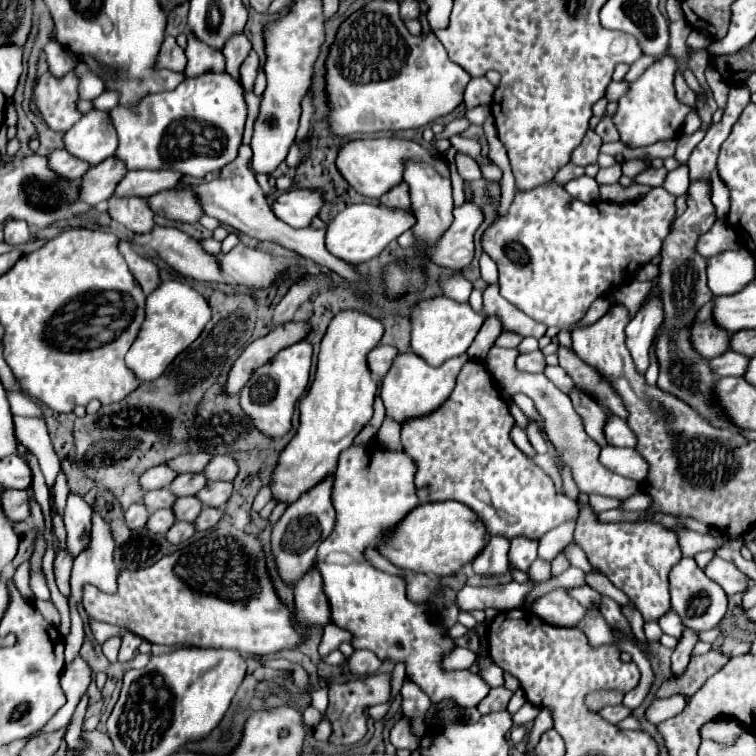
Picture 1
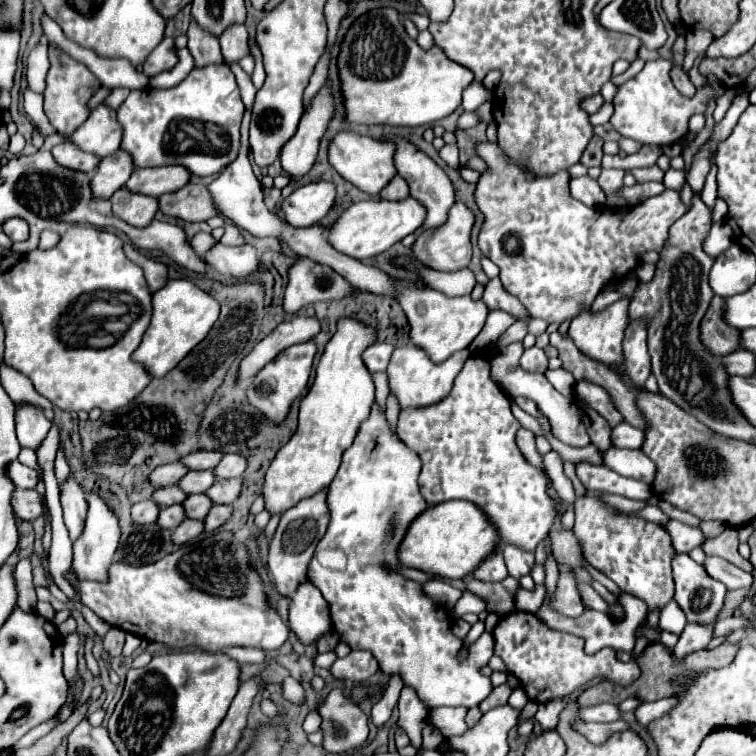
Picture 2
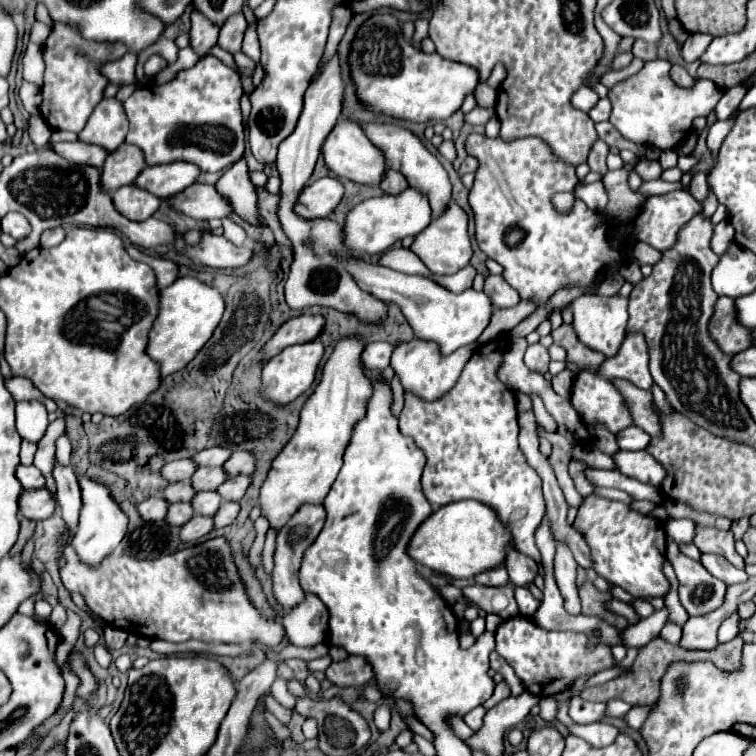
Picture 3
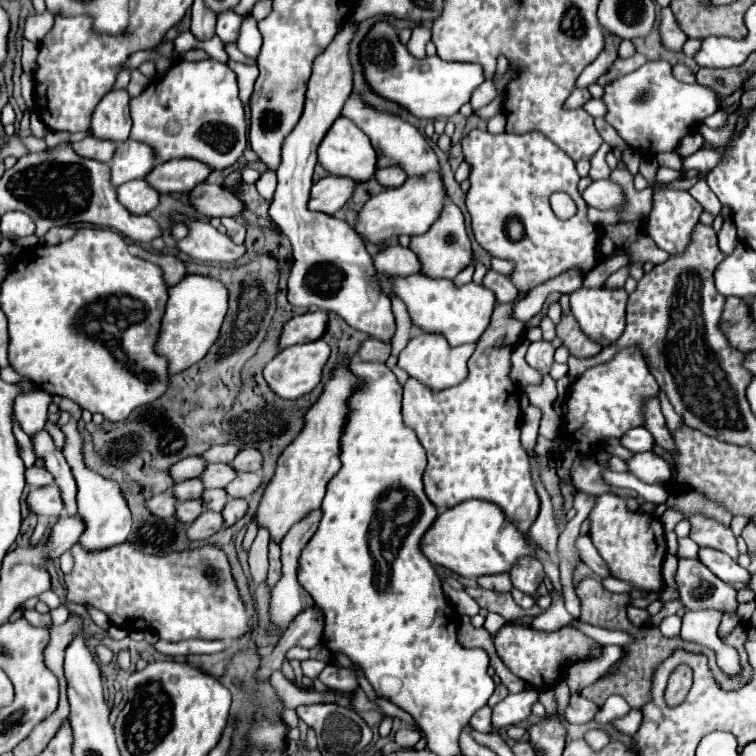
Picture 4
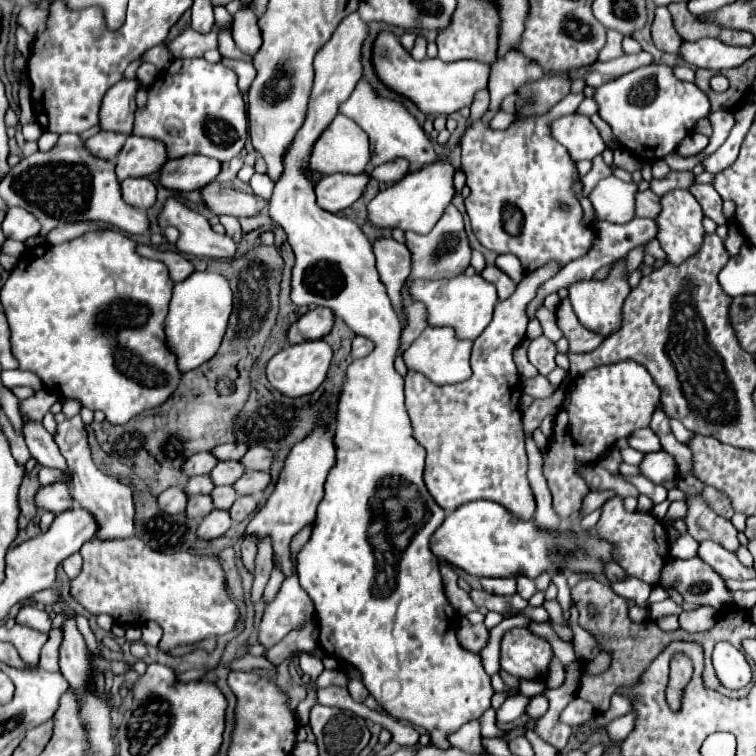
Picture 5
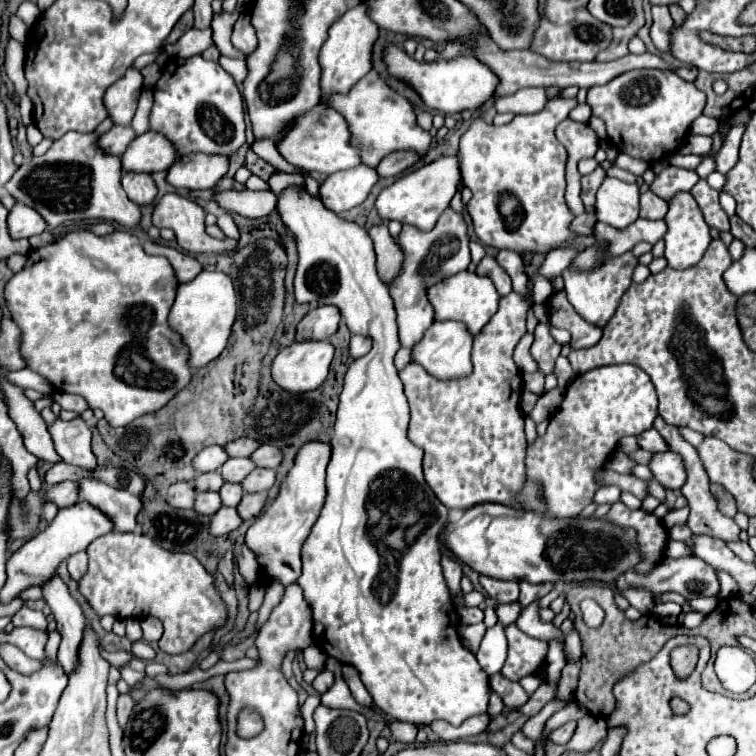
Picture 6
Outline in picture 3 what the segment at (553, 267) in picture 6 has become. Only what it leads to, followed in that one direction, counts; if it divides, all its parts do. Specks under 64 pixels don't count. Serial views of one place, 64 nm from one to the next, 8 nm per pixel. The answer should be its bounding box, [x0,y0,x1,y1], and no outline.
[400,334,546,564]

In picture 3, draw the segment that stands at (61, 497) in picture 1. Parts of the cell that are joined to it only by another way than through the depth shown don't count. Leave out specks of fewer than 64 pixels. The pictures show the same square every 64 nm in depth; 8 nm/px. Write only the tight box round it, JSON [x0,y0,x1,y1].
[56,434,72,464]

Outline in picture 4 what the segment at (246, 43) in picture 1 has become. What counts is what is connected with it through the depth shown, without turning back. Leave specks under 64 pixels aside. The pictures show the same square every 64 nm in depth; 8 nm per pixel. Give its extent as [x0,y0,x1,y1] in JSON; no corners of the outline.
[216,12,242,44]

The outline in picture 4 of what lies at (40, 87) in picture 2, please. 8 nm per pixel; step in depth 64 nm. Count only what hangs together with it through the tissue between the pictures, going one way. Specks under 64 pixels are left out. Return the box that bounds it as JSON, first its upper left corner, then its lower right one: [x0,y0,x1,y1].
[22,38,38,76]

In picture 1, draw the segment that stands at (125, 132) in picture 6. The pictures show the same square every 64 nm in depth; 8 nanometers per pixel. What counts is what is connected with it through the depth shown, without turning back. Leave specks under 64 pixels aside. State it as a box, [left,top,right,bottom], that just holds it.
[50,148,90,180]

